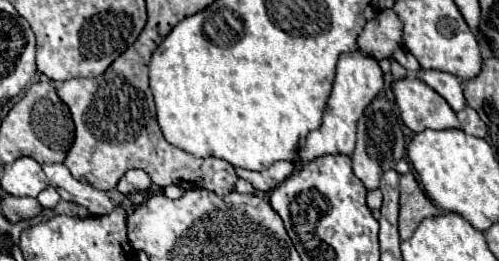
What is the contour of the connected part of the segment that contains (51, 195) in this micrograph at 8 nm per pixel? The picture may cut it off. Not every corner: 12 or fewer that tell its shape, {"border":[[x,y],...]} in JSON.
{"border":[[46,187],[36,199],[42,207],[54,207],[60,195],[54,187]]}

